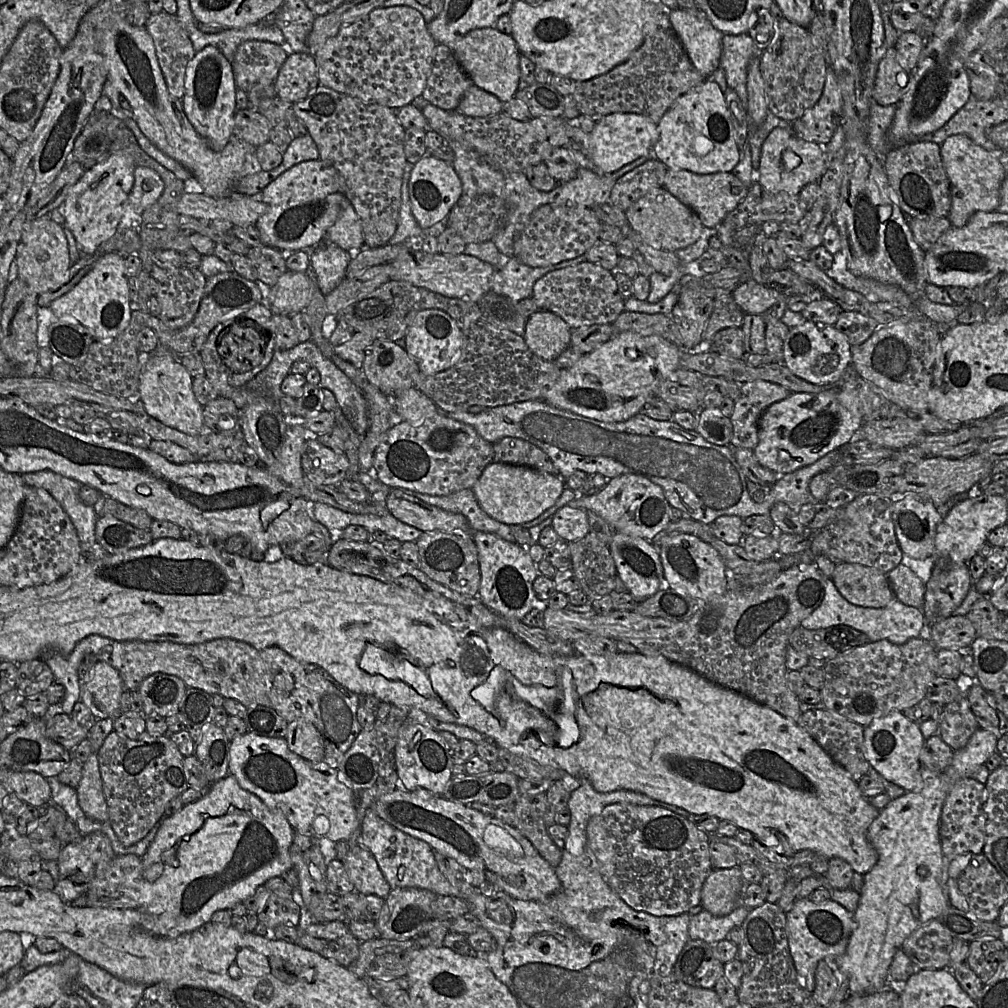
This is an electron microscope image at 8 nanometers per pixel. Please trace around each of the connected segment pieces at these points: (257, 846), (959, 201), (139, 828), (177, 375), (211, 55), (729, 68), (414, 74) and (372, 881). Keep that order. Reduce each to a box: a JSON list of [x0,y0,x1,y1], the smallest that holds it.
[[135,773,295,938],[940,134,1005,228],[97,730,189,846],[139,355,205,435],[181,45,236,151],[720,34,761,109],[316,5,437,111],[342,845,392,898]]

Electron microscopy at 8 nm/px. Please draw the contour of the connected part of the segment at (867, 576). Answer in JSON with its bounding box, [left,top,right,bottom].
[831,563,895,608]

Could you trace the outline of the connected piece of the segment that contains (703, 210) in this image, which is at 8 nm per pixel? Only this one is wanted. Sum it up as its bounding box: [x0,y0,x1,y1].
[663,169,749,228]

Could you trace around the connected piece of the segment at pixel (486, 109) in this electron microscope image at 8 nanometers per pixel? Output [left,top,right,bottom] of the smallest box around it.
[457,85,504,117]

